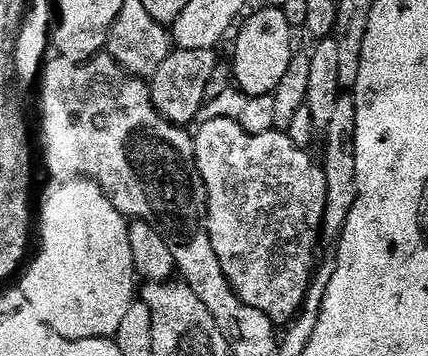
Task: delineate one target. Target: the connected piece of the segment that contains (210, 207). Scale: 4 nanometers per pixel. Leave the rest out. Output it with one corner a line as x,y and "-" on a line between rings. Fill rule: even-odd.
233,116
214,117
199,127
198,133
193,134
194,158
198,164
198,170
206,184
206,230
212,239
212,247
216,251
216,259
220,259
220,267
224,267
224,275
228,283
234,288
238,298
246,305
256,307
264,311
270,320
275,323
289,322
298,316
299,310
305,303
306,292
316,274
314,256
318,253
318,241
322,231
322,215
326,206
326,184
324,183
324,171
317,160
309,157
307,150
296,143
292,143
289,132
271,131
268,133
249,133

